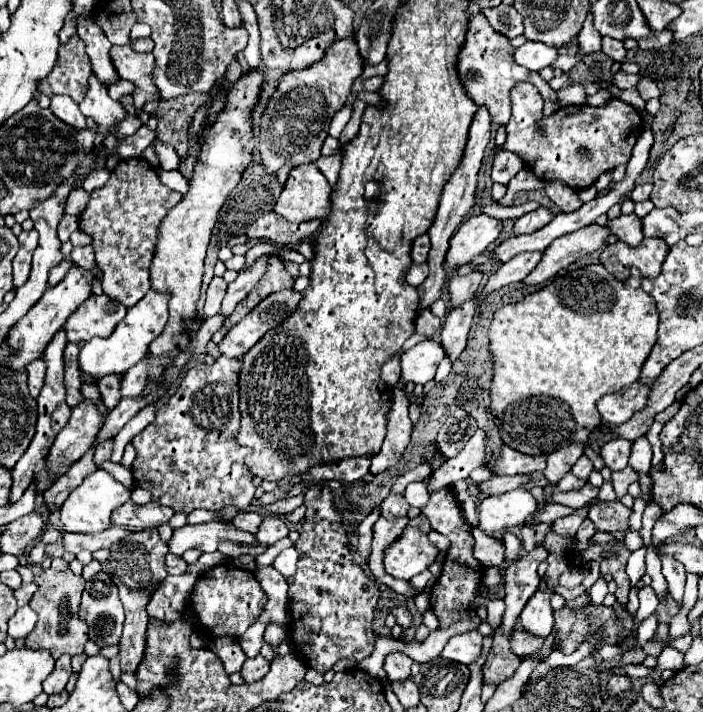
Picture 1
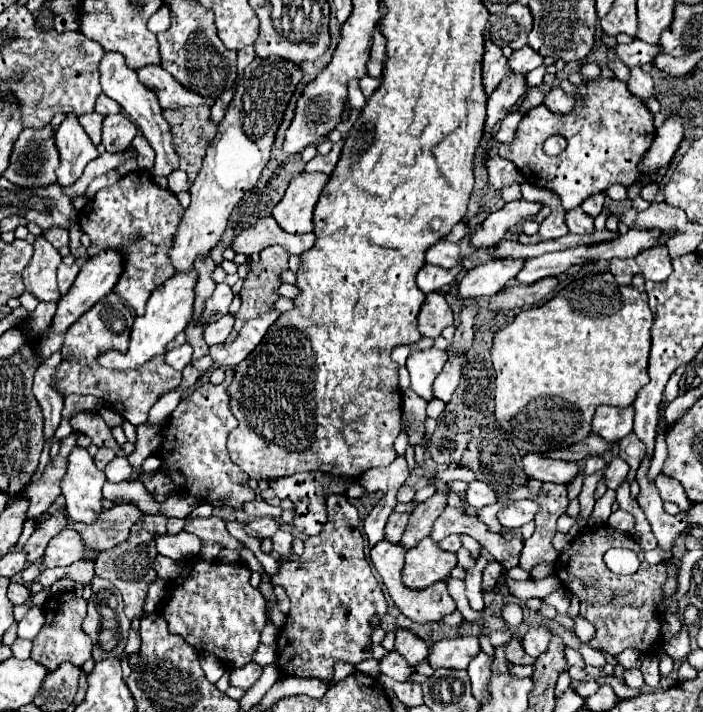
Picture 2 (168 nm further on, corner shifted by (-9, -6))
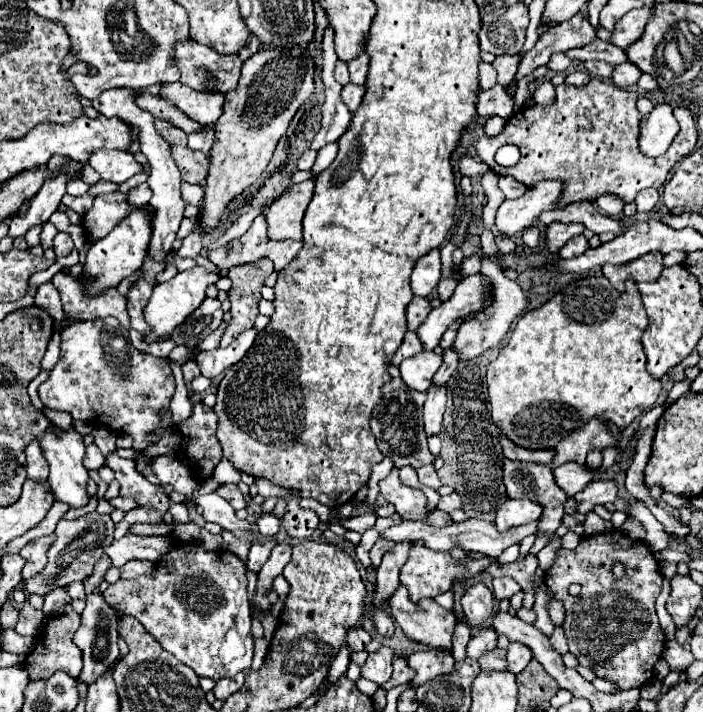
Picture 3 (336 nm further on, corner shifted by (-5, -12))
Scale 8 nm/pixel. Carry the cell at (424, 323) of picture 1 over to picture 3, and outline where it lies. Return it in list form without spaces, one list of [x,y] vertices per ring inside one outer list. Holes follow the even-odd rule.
[[[414,296],[412,302],[410,302],[408,308],[406,308],[408,328],[410,328],[410,330],[416,330],[416,328],[426,320],[426,316],[430,314],[430,310],[432,310],[432,306],[430,306],[430,302],[428,302],[426,298]]]

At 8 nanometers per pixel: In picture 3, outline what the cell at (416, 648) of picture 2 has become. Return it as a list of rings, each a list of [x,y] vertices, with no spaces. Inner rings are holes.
[[[396,656],[396,658],[394,658],[394,672],[392,672],[390,680],[388,680],[386,684],[382,684],[380,688],[390,690],[390,688],[394,688],[394,686],[406,684],[412,676],[414,676],[414,670],[412,670],[412,668],[408,668],[408,664],[406,664],[406,660],[404,660],[402,656]]]

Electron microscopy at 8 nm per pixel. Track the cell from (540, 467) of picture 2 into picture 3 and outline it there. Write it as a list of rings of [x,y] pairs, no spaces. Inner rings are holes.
[[[576,462],[562,464],[562,466],[554,468],[552,472],[554,472],[554,478],[556,478],[556,484],[568,496],[574,496],[576,492],[582,492],[594,480],[594,470],[590,470],[588,466],[576,464]]]

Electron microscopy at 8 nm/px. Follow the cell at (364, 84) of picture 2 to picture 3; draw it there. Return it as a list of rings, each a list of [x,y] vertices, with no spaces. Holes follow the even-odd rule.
[[[346,84],[346,86],[342,88],[340,96],[342,96],[342,102],[348,106],[348,110],[350,110],[350,112],[354,112],[354,110],[360,106],[360,102],[362,102],[362,96],[364,96],[364,86]]]

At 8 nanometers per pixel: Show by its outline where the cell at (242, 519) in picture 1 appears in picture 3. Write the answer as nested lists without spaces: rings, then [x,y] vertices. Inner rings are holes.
[[[264,514],[262,518],[258,518],[258,532],[264,538],[274,538],[280,532],[280,520],[274,514]]]

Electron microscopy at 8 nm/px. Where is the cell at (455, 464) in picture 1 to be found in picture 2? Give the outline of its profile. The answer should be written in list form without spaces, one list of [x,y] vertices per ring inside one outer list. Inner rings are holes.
[[[446,488],[446,490],[438,490],[434,496],[430,496],[426,502],[422,502],[412,514],[410,514],[410,520],[408,520],[408,526],[406,526],[406,532],[400,540],[402,546],[406,548],[412,548],[416,546],[422,538],[426,538],[430,534],[430,528],[434,524],[434,520],[444,512],[444,506],[448,504],[448,494],[452,490]]]

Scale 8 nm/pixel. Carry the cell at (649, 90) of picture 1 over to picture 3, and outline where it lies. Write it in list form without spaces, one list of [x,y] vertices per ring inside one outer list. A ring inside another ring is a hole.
[[[622,62],[618,66],[614,66],[614,72],[612,72],[612,82],[618,86],[618,88],[628,88],[628,86],[634,86],[636,80],[640,78],[640,70],[630,64],[630,62]]]

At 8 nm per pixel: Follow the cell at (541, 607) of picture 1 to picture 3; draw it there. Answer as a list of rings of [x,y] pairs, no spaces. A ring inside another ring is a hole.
[[[512,642],[508,646],[508,656],[506,656],[506,662],[508,662],[506,668],[508,668],[508,672],[520,674],[520,670],[524,670],[530,660],[532,660],[532,652],[524,644]]]

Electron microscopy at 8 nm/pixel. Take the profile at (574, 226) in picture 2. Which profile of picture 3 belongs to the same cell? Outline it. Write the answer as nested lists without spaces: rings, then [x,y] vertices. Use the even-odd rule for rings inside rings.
[[[576,236],[572,238],[562,250],[560,250],[560,258],[568,260],[568,258],[576,258],[580,254],[584,254],[588,250],[588,240],[584,236]]]

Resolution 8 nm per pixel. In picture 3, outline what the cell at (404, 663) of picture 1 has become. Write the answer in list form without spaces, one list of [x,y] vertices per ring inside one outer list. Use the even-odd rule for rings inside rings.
[[[382,646],[374,654],[368,654],[366,664],[360,668],[362,676],[366,680],[372,680],[378,686],[382,686],[392,676],[392,660],[394,660],[394,656],[396,656],[394,650],[392,648],[386,648],[386,646]]]

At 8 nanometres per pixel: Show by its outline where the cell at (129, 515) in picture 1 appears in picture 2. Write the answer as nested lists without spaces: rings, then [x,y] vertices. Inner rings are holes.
[[[120,504],[120,506],[112,506],[110,510],[104,510],[104,514],[100,514],[96,524],[76,524],[68,520],[68,528],[80,532],[88,548],[104,552],[124,542],[132,526],[140,524],[142,520],[144,514],[136,506]]]

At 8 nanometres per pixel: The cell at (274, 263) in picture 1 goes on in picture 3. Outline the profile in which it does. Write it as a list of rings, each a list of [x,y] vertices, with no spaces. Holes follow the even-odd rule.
[[[268,258],[228,270],[228,278],[232,280],[232,288],[228,290],[228,300],[232,304],[232,322],[226,326],[220,346],[228,346],[240,332],[254,326],[254,318],[258,316],[260,290],[272,270],[274,266]]]

